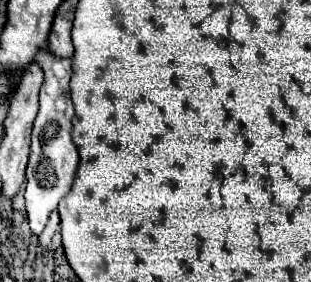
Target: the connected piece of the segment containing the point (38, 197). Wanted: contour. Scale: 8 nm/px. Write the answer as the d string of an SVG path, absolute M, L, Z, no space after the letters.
M40 51L34 59L44 71L44 83L40 87L40 111L34 121L32 129L32 143L30 143L30 161L26 169L26 211L28 223L34 235L44 231L44 225L52 211L58 209L60 199L64 199L72 187L74 173L78 167L78 149L70 137L70 119L74 117L68 81L72 75L72 61L66 57L54 57L50 51Z

